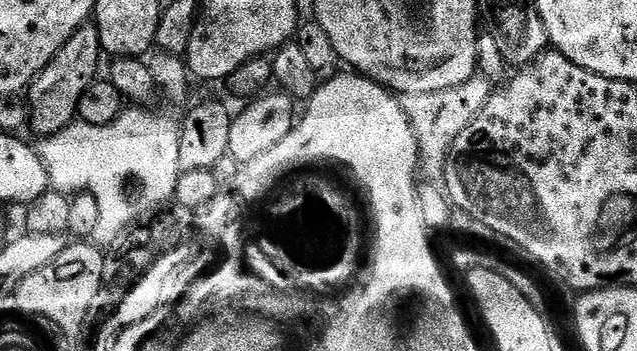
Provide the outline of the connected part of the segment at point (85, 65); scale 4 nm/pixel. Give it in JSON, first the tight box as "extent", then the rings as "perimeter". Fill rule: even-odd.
{"extent":[27,22,103,137],"perimeter":[[[87,22],[51,58],[37,79],[27,89],[27,107],[29,109],[28,127],[38,132],[38,137],[53,136],[61,132],[68,124],[78,119],[77,107],[79,98],[87,91],[93,81],[98,79],[97,67],[103,61],[101,43],[99,42],[99,30],[96,23]]]}

